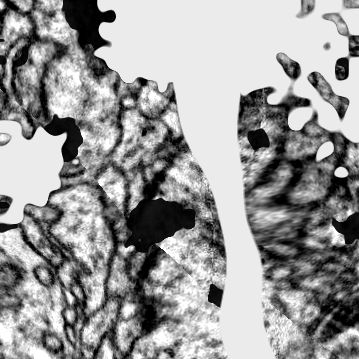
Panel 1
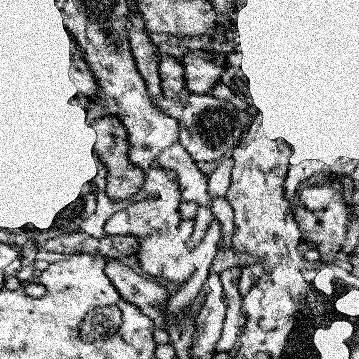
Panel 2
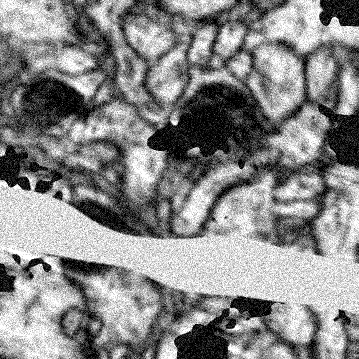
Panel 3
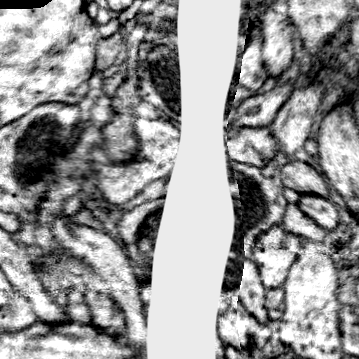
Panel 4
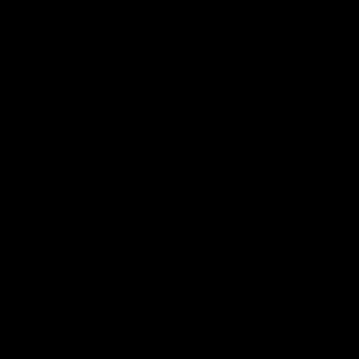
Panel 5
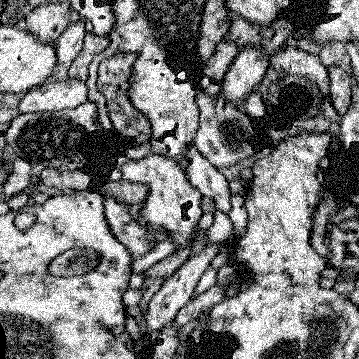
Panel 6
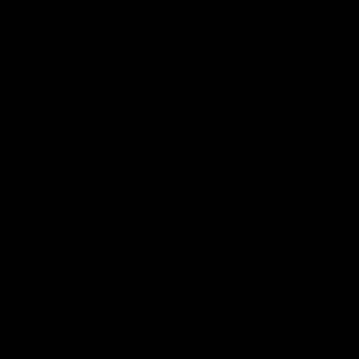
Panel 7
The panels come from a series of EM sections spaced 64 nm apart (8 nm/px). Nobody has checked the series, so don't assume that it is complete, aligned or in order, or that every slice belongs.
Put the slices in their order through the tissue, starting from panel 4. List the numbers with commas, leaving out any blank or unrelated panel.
4, 3, 2, 6, 1

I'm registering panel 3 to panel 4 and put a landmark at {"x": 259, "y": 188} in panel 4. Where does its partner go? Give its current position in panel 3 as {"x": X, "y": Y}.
{"x": 213, "y": 86}

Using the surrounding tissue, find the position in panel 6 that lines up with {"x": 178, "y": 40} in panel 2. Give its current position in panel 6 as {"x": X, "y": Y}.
{"x": 245, "y": 21}

